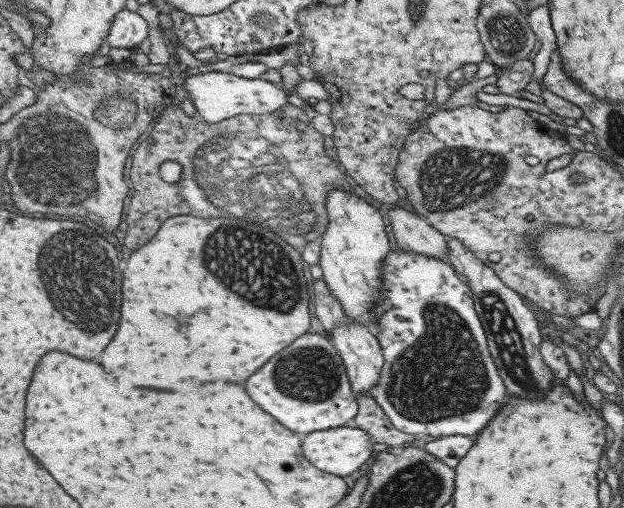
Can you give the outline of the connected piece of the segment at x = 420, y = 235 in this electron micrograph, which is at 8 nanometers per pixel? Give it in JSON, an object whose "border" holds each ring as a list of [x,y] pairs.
{"border":[[[398,207],[384,211],[387,220],[390,220],[392,236],[399,250],[426,254],[430,258],[448,262],[448,245],[444,233],[407,209]]]}

